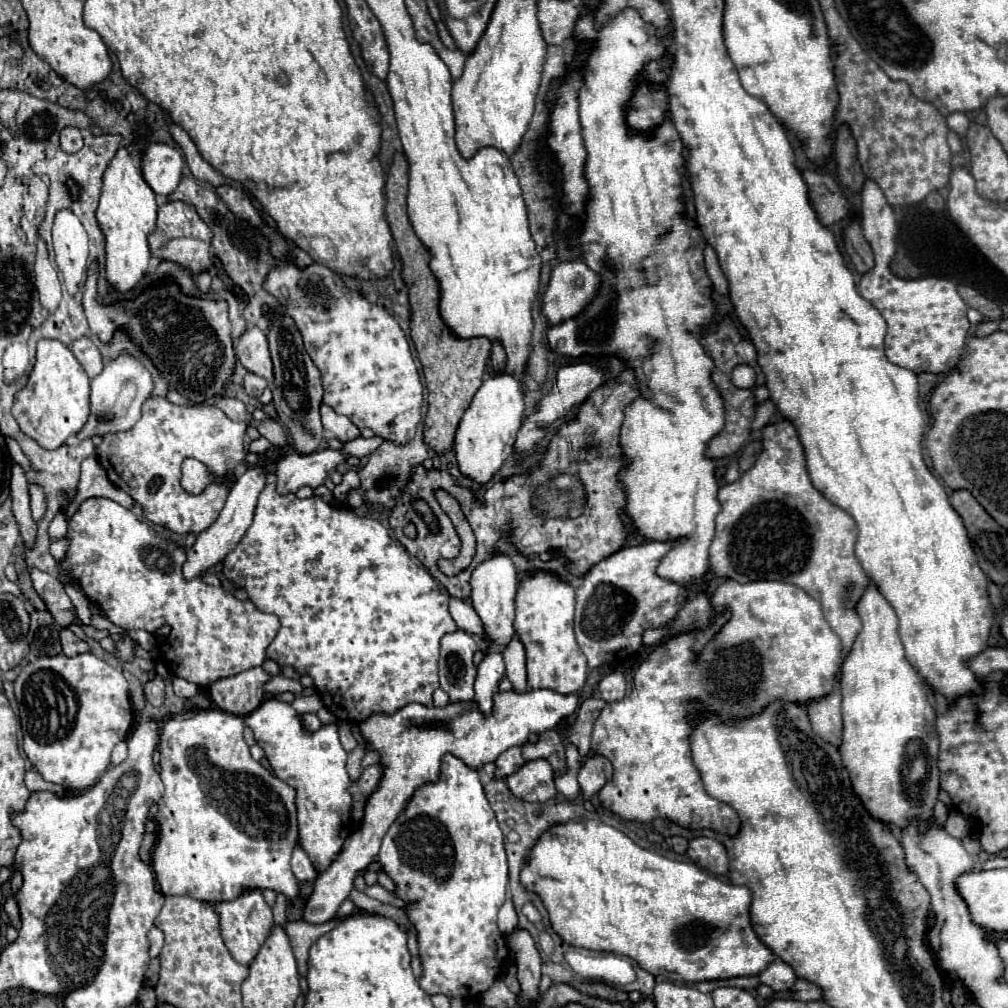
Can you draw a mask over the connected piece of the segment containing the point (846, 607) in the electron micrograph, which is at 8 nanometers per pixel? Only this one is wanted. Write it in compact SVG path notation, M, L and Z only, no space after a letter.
M788 420L768 424L764 428L762 442L764 442L764 450L758 456L756 464L748 472L744 472L738 482L724 484L720 488L718 500L722 504L722 510L716 516L716 536L710 546L710 572L706 580L712 580L714 576L722 576L722 578L734 578L738 582L780 580L800 586L806 594L810 594L822 604L824 618L838 634L842 642L842 658L846 658L846 654L850 654L850 646L854 644L854 638L858 636L858 630L862 630L862 620L858 618L856 604L870 582L860 562L854 556L854 544L858 534L856 524L850 514L828 502L812 486L806 470L802 444L798 440L794 426Z

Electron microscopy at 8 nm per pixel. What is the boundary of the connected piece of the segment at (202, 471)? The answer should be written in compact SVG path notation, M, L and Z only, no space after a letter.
M184 460L182 462L182 488L190 494L202 492L212 482L210 474L198 460Z

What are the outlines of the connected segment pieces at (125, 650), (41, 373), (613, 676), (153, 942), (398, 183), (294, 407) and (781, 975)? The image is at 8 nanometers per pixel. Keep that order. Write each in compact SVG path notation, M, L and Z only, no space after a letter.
M122 638L120 642L116 642L116 650L118 650L118 658L120 660L132 660L134 658L134 642L130 638Z
M58 340L38 342L34 370L28 378L28 384L18 390L12 414L20 430L46 450L56 450L70 436L82 430L90 414L90 378L68 346Z
M610 672L608 676L604 676L598 684L598 692L600 692L600 698L604 702L616 702L616 700L622 700L624 698L624 692L626 692L626 678L622 672Z
M152 928L152 930L148 932L148 940L150 940L150 950L148 950L148 954L150 954L150 958L156 958L156 956L160 954L160 950L162 950L162 944L164 944L164 934L162 934L162 930Z
M396 154L394 162L386 174L386 220L390 224L400 260L402 260L402 280L408 286L410 300L410 338L416 346L418 360L424 370L424 380L428 388L428 414L424 420L424 442L436 454L444 454L454 444L454 434L458 422L466 408L470 406L476 390L480 388L486 364L490 358L488 338L456 338L438 314L438 282L428 268L430 254L416 238L408 216L406 216L406 192L408 192L408 162L404 154Z
M262 306L262 314L268 316L270 324L268 324L268 346L270 346L270 354L272 354L272 362L274 362L274 406L278 412L278 418L284 426L288 426L290 432L290 440L294 446L296 454L312 454L316 452L318 444L322 442L322 422L320 422L320 404L322 404L322 376L318 374L318 366L314 366L312 358L306 354L304 342L302 342L302 334L298 332L294 320L290 316L282 316L282 314L274 314L272 308Z
M774 960L766 970L762 970L758 974L758 980L766 986L770 986L774 992L780 992L780 990L788 990L794 980L796 980L796 974L794 970L782 962L782 960Z

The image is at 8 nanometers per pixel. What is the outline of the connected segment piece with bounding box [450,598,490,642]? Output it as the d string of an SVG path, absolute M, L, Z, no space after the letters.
M450 598L450 614L454 618L454 622L458 624L458 628L462 632L468 632L468 634L476 634L480 636L482 640L490 642L490 636L486 634L484 626L482 626L482 620L478 618L476 610L464 602L464 600L458 600L458 598Z

